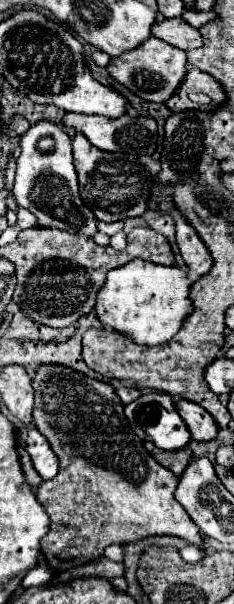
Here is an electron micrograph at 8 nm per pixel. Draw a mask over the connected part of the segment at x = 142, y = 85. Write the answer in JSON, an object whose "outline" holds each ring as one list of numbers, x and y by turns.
{"outline":[[150,37,146,43,142,43,142,47,136,47,134,51,122,53,120,57,112,59,108,71,118,83,122,83,140,99,152,103,166,103,166,99,170,99,170,95,174,95,174,91,178,91,178,87,182,85,182,79,186,77,186,65,188,57,182,49]]}

